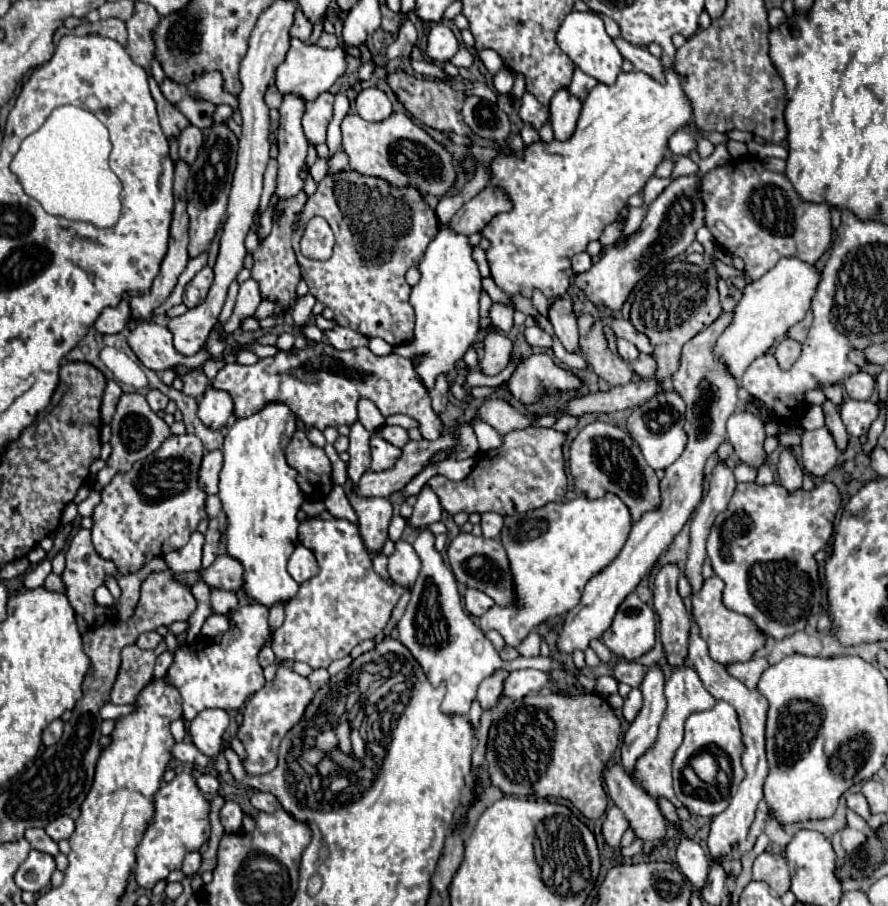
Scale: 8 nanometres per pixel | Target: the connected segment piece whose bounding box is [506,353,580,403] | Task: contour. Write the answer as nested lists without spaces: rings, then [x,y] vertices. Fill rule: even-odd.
[[[546,353],[532,355],[524,359],[506,387],[522,403],[532,403],[540,397],[544,389],[570,391],[580,385],[580,379],[564,369],[560,369]]]

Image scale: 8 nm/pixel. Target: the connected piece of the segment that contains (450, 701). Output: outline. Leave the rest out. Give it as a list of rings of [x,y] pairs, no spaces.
[[[422,529],[414,541],[414,549],[422,561],[420,575],[412,587],[412,599],[398,621],[398,639],[412,651],[418,659],[420,667],[426,671],[426,677],[434,687],[440,681],[446,681],[446,701],[442,701],[442,711],[448,715],[466,715],[472,701],[476,699],[478,685],[492,675],[496,669],[505,669],[508,672],[534,668],[546,673],[556,669],[566,668],[553,657],[517,657],[511,662],[502,661],[494,645],[484,637],[484,633],[474,625],[470,615],[462,607],[462,599],[458,593],[458,585],[450,567],[444,565],[440,551],[434,547],[434,533],[430,529]]]

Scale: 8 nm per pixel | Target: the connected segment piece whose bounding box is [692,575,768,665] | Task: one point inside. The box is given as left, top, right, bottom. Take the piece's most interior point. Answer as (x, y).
(731, 637)

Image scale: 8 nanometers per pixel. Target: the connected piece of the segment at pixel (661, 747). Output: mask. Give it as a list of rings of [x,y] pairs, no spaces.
[[[682,665],[666,681],[666,701],[668,701],[668,707],[666,707],[666,713],[664,713],[662,723],[660,723],[658,739],[656,739],[654,747],[646,755],[642,755],[638,759],[638,763],[636,763],[636,779],[638,779],[638,783],[642,785],[642,789],[648,795],[652,795],[652,797],[666,797],[676,807],[682,807],[682,803],[676,799],[676,795],[672,791],[672,759],[674,759],[674,751],[682,743],[686,717],[690,717],[694,711],[708,711],[708,709],[712,709],[716,699],[704,689],[698,673],[692,667]]]

